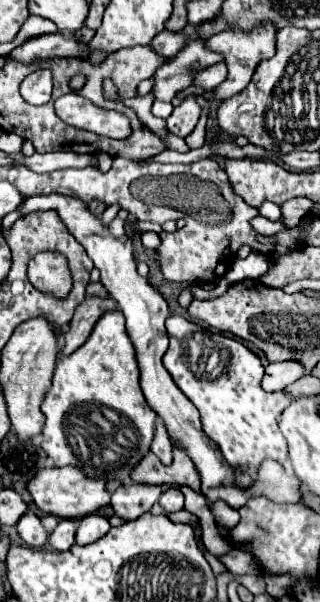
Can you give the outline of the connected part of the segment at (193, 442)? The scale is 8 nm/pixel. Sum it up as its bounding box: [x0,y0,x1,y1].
[18,194,300,508]

